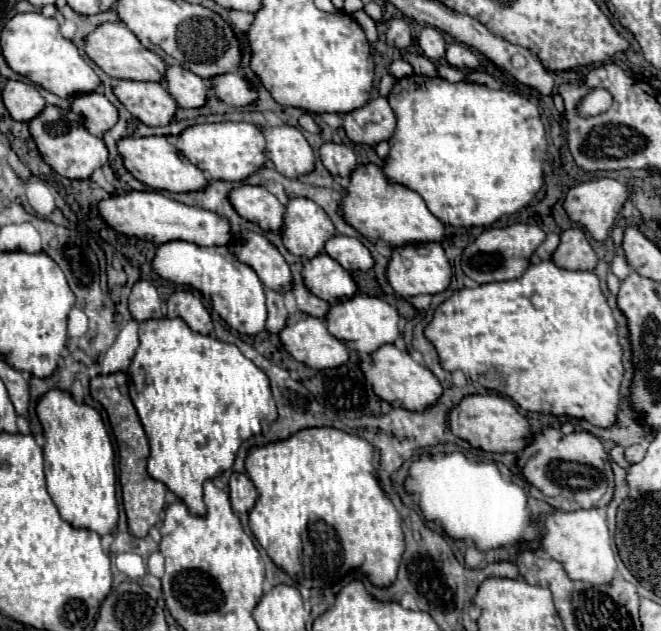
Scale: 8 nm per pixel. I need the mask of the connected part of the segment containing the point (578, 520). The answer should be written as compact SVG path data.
M598 508L588 510L574 510L574 512L560 512L554 510L552 514L544 516L546 534L540 542L540 548L558 560L572 580L582 580L590 584L604 584L616 576L616 560L610 548L610 534L606 526L606 518Z

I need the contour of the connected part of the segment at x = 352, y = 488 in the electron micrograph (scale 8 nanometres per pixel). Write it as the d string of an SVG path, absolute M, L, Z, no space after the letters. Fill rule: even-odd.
M308 428L288 440L252 448L246 472L258 490L250 530L272 562L300 586L332 588L364 560L374 586L394 584L404 532L400 514L376 480L370 442L336 428Z

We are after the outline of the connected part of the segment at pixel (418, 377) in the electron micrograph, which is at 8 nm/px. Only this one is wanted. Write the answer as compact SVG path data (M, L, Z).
M384 344L384 348L378 348L368 356L368 360L362 360L358 364L362 374L366 376L368 384L374 388L376 396L392 404L394 408L404 408L404 410L424 410L428 404L432 404L440 394L442 386L438 378L422 364L412 360L408 352L398 350L394 344Z

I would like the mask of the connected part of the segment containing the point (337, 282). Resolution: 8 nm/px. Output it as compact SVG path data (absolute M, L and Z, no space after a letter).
M326 252L306 260L302 268L302 278L306 288L328 304L334 304L336 300L346 300L356 292L356 284L350 274Z

